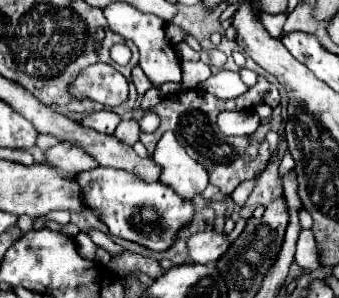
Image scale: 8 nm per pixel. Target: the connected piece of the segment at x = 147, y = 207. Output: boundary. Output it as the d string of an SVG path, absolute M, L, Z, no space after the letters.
M97 166L87 172L73 176L79 184L81 204L95 212L95 216L107 224L113 236L133 240L151 250L165 250L173 244L177 230L191 220L193 206L189 200L177 196L169 186L161 182L143 182L137 176L117 170Z

